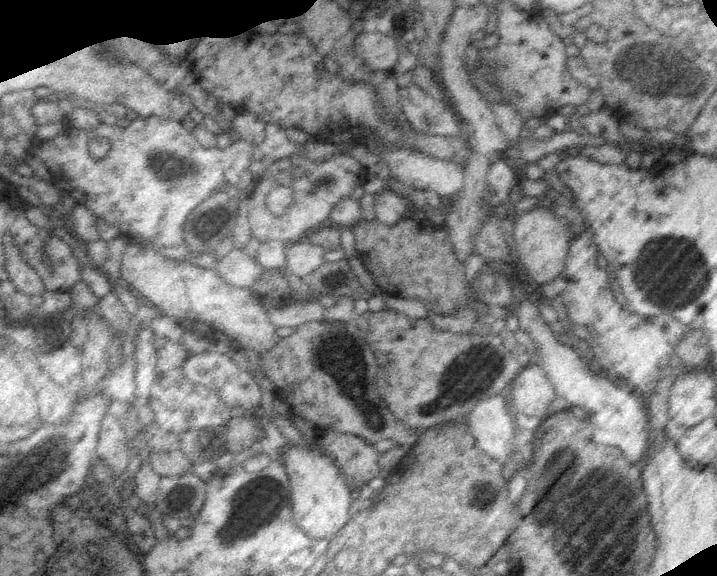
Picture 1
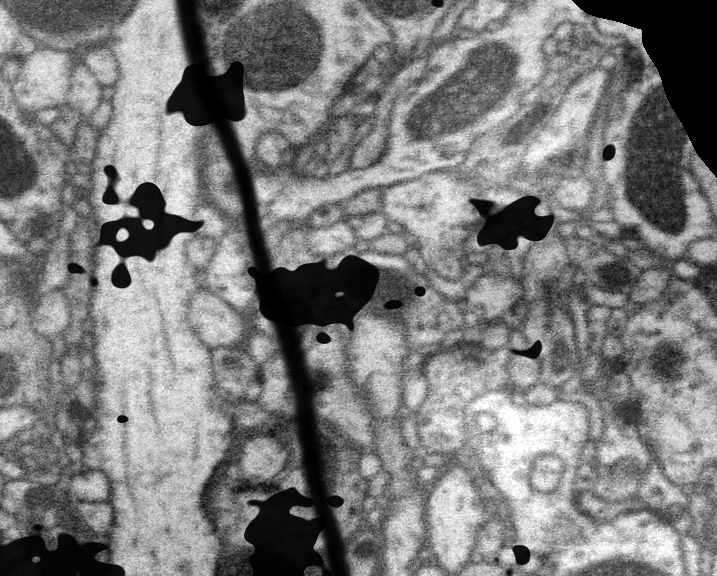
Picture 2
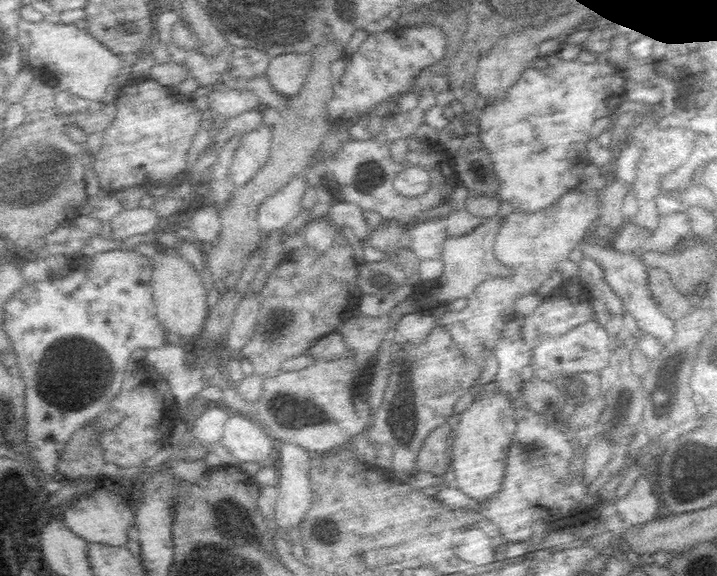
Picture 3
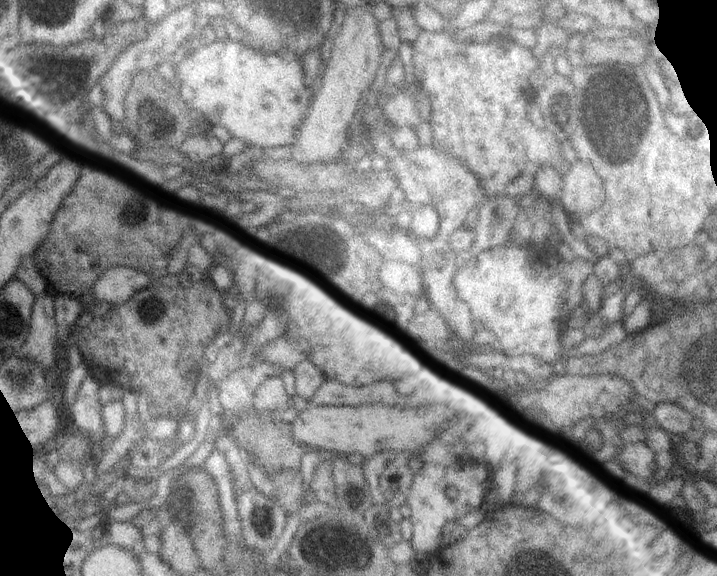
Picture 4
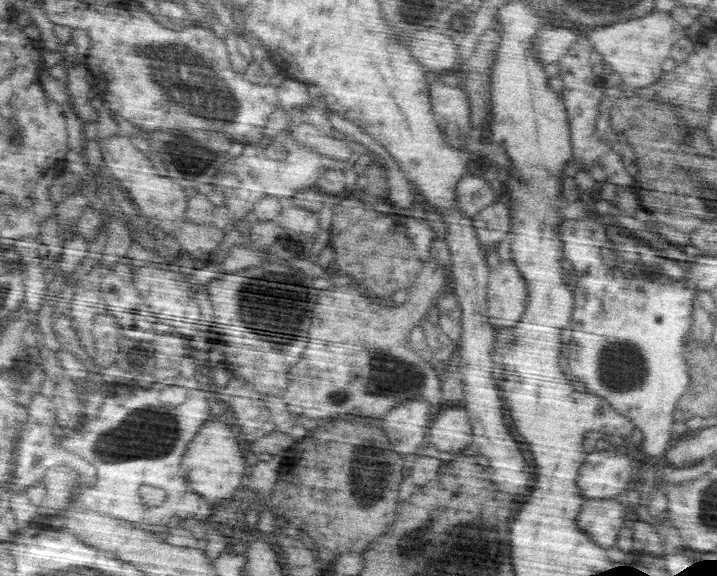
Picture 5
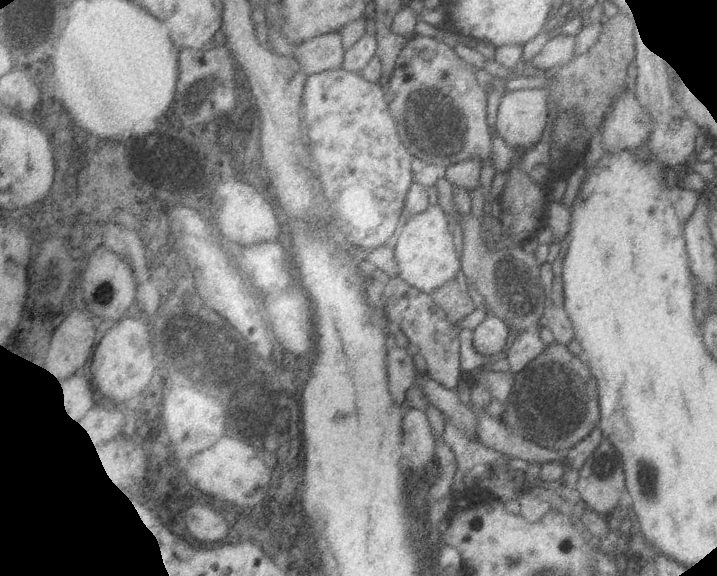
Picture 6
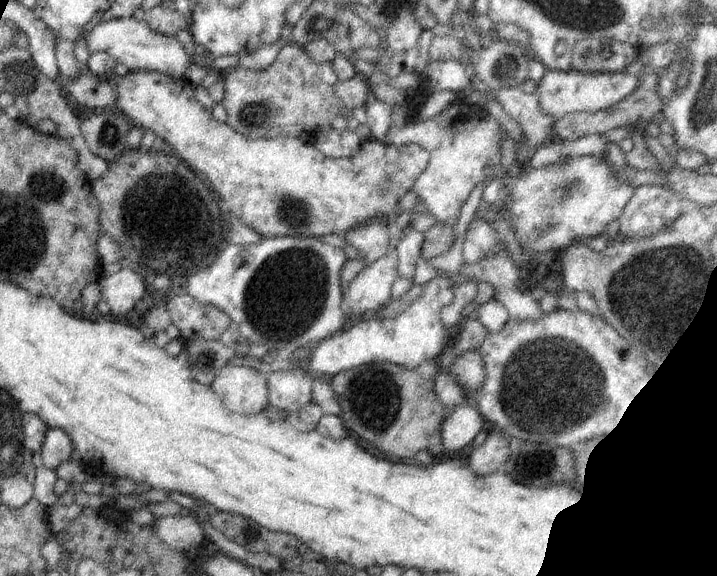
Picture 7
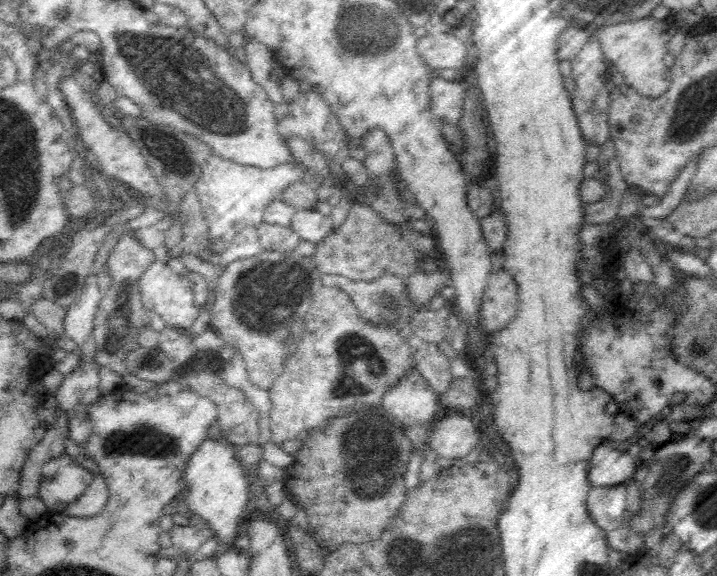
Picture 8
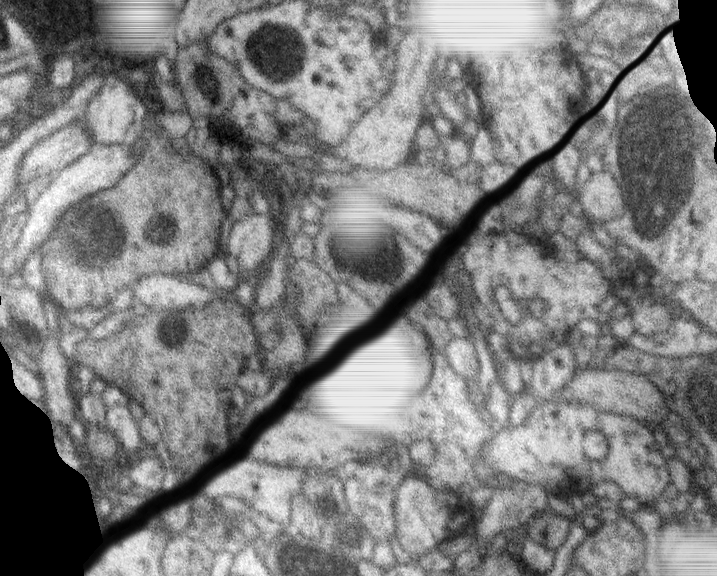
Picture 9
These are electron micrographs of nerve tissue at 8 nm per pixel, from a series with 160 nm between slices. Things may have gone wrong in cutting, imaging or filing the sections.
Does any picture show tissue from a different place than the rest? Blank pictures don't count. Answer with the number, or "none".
6

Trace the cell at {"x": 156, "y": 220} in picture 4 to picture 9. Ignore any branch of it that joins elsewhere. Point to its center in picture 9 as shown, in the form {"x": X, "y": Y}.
{"x": 162, "y": 217}

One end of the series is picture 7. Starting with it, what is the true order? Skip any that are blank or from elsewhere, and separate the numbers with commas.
7, 2, 8, 5, 1, 3, 9, 4

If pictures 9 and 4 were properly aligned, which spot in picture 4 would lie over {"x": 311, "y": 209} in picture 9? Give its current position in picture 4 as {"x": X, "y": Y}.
{"x": 261, "y": 223}

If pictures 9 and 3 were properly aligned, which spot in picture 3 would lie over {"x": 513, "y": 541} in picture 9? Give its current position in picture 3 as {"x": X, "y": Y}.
{"x": 615, "y": 231}

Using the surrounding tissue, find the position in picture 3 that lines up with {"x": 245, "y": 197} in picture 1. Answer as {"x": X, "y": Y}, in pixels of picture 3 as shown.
{"x": 454, "y": 170}

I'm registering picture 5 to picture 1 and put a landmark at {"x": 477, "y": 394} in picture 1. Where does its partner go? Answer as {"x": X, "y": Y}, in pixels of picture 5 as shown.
{"x": 398, "y": 405}

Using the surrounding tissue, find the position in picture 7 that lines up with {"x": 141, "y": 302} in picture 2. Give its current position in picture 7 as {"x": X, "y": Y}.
{"x": 237, "y": 459}

